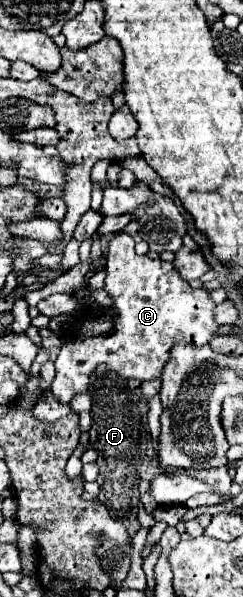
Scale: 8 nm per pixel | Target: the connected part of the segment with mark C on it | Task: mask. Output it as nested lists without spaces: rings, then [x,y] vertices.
[[[118,234],[108,248],[104,290],[112,298],[112,330],[102,336],[72,336],[56,358],[56,378],[50,392],[62,404],[70,404],[80,392],[88,392],[90,374],[98,364],[108,364],[120,378],[156,380],[170,360],[170,348],[184,340],[192,346],[204,346],[218,334],[220,324],[214,320],[216,304],[206,288],[192,288],[178,276],[172,262],[150,260],[134,252],[134,238]]]

